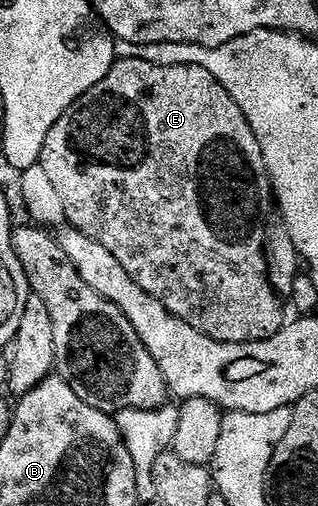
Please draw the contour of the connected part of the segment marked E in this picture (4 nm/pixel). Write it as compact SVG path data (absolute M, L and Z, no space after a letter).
M123 57L114 60L111 71L107 71L107 75L103 75L103 79L99 79L99 83L95 83L95 87L91 87L91 91L84 93L58 119L55 127L51 127L51 131L43 143L43 151L41 152L39 163L43 167L43 171L47 171L47 176L51 179L51 184L53 184L59 196L63 199L66 222L72 228L78 229L83 235L87 235L91 239L103 243L103 247L107 247L107 251L111 251L111 255L115 255L115 259L119 259L119 263L123 263L123 271L127 271L127 275L131 275L131 279L135 283L139 283L139 287L143 287L143 291L147 291L147 295L151 295L157 301L161 301L163 307L167 307L167 311L171 311L171 315L183 319L183 323L195 327L195 331L199 331L216 341L239 343L242 345L248 341L266 341L267 339L271 339L271 335L278 333L287 324L285 309L281 306L284 305L282 298L278 297L276 291L271 287L269 276L267 275L267 263L265 262L265 231L267 221L264 221L261 216L268 211L269 205L271 209L275 198L273 195L273 186L269 180L269 172L263 159L263 151L255 139L255 131L251 131L251 123L247 123L243 111L239 111L239 103L235 103L235 99L231 99L229 92L219 83L219 79L215 79L215 75L211 75L211 71L207 71L198 65L160 65L159 63L147 63L147 59L127 59Z

